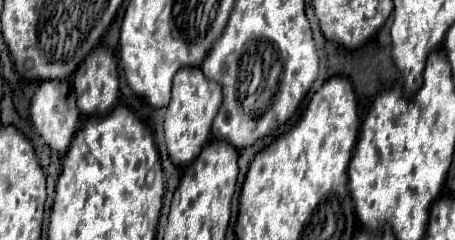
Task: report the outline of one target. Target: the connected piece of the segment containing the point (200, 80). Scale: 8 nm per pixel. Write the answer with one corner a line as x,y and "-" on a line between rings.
182,67
172,85
172,99
164,117
168,155
174,165
188,165
210,139
212,121
222,103
222,85
208,79
200,67

